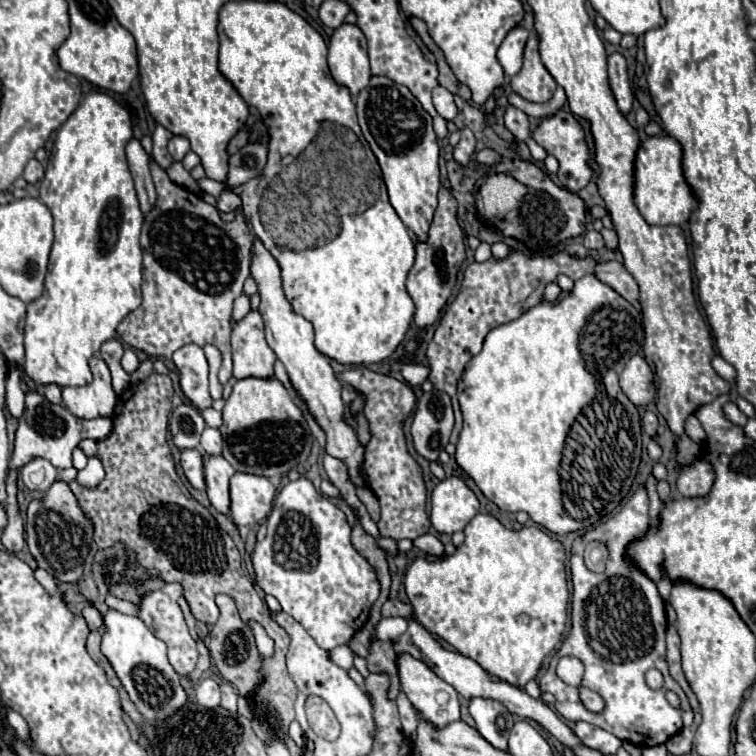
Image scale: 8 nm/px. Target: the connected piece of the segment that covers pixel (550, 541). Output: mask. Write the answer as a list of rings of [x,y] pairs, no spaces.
[[[477,513],[465,527],[465,541],[451,557],[429,563],[417,557],[405,573],[407,597],[419,623],[455,647],[461,655],[469,655],[485,671],[499,679],[523,687],[535,679],[545,655],[549,655],[563,637],[569,605],[569,589],[565,575],[565,547],[537,527],[519,531],[507,529],[491,515]]]

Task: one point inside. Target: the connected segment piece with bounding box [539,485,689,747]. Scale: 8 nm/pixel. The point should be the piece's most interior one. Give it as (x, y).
(619, 623)

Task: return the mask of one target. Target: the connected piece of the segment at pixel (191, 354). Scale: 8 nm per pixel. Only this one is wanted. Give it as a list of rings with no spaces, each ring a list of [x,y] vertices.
[[[183,345],[173,353],[173,363],[179,369],[179,383],[183,395],[197,407],[211,407],[213,399],[207,389],[207,359],[199,345]]]

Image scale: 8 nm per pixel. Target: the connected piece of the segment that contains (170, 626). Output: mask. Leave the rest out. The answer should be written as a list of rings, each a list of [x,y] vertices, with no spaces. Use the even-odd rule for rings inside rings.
[[[165,585],[163,589],[159,591],[153,591],[149,595],[145,595],[139,605],[141,605],[141,619],[143,623],[153,631],[155,637],[159,637],[161,641],[165,641],[167,645],[167,655],[169,655],[169,663],[173,665],[173,669],[179,673],[179,675],[189,675],[195,665],[197,665],[197,643],[193,641],[193,637],[189,635],[189,629],[183,621],[183,613],[177,605],[177,599],[183,595],[183,587],[181,585]]]

